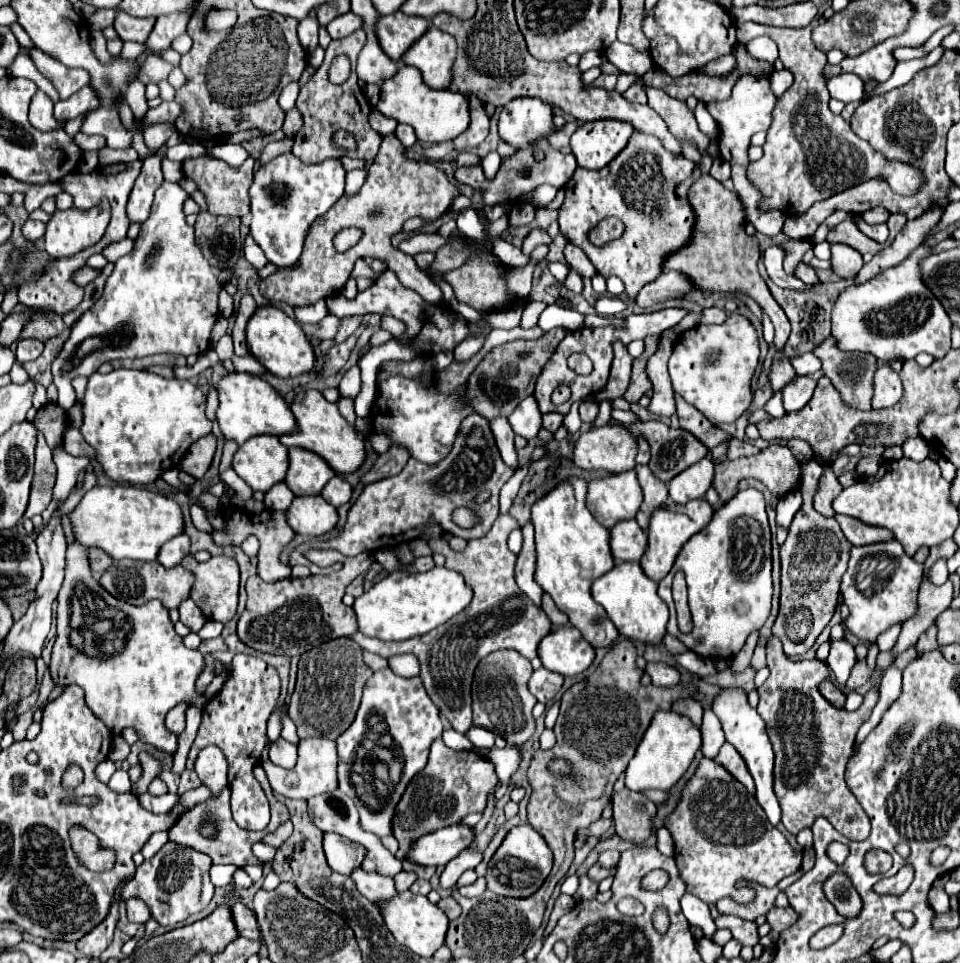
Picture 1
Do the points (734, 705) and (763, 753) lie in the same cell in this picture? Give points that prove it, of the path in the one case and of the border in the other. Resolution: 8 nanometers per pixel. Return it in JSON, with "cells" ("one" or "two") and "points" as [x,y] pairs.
{"cells":"one","points":[[742,727]]}

